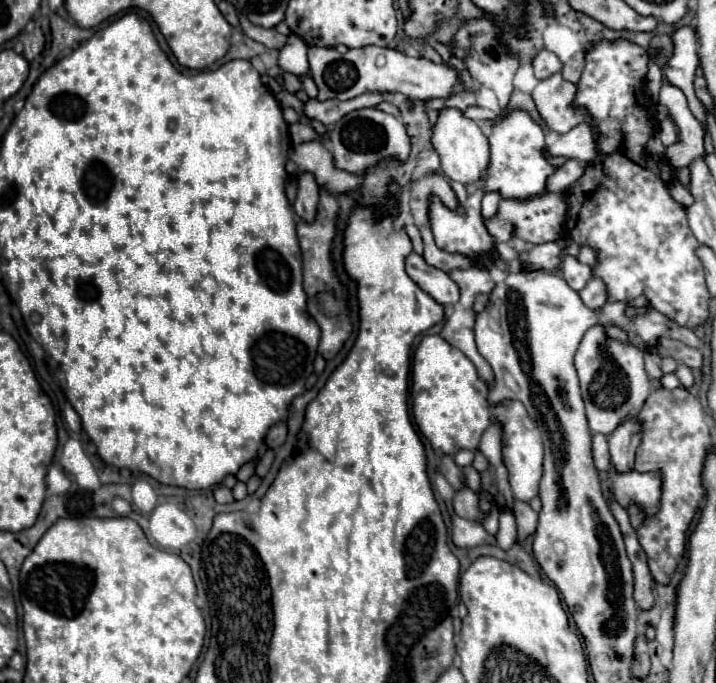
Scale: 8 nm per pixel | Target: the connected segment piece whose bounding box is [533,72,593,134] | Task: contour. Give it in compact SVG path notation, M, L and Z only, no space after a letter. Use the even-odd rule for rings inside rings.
M561 72L545 78L533 90L533 98L537 104L539 114L547 122L547 126L555 132L569 132L581 122L591 122L591 116L585 108L575 106L577 84L567 82Z

